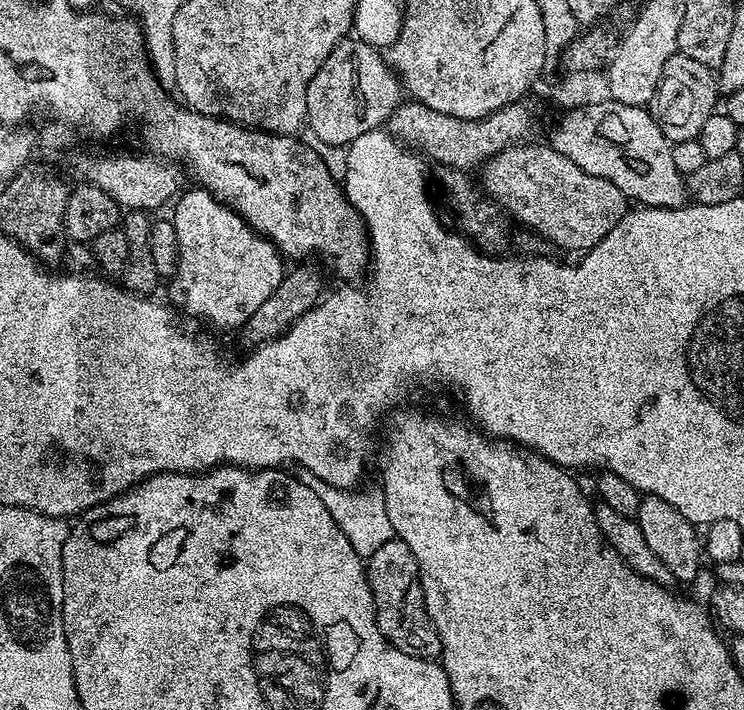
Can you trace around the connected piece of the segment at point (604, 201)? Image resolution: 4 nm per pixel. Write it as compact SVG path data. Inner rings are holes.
M532 143L513 144L493 160L487 160L478 172L484 191L509 217L517 216L526 227L568 252L583 254L598 246L630 211L628 197L614 182L586 174L582 166L574 166L570 158L558 154L547 143Z

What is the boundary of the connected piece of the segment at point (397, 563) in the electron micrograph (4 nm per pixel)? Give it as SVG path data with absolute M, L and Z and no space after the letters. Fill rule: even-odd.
M393 538L367 557L366 571L376 607L378 630L382 630L384 637L402 650L402 654L436 660L440 655L440 635L426 610L424 591L420 585L420 567L414 558L414 550L410 550L406 542Z

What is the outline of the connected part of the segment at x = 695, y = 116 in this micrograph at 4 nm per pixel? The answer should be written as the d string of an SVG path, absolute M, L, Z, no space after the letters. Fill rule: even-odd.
M679 54L671 56L666 66L662 66L662 78L654 90L650 105L654 122L658 122L664 137L672 144L697 139L706 118L710 118L710 114L717 111L717 108L717 77L713 69L702 66L702 62L694 62L694 58Z

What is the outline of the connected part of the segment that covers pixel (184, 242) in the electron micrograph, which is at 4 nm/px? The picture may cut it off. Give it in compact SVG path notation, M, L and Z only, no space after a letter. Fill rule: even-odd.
M193 187L185 191L175 201L176 209L170 213L174 230L178 234L178 266L170 278L172 284L168 292L172 295L173 305L181 304L197 321L209 320L216 328L239 329L278 290L286 271L285 257L267 238L257 234L233 208L225 206L221 200L215 200L202 187Z

